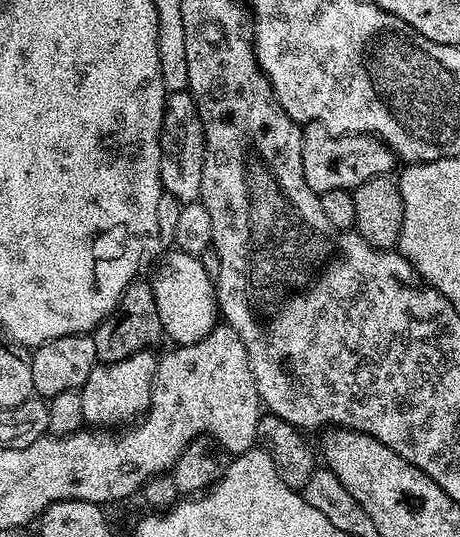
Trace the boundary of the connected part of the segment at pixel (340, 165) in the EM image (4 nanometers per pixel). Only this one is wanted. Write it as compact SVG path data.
M321 124L307 125L302 135L302 174L317 194L339 188L355 190L370 178L389 175L398 164L397 157L377 136L333 136Z

